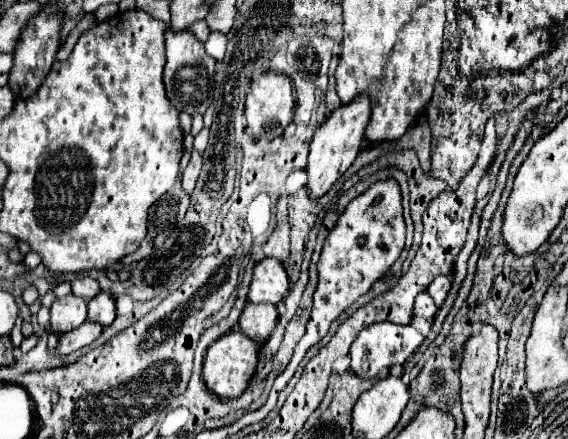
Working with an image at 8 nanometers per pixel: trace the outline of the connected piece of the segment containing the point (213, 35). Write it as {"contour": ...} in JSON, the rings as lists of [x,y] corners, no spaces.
{"contour":[[[210,32],[206,52],[210,56],[214,56],[216,60],[222,60],[224,58],[224,52],[226,52],[226,36],[222,32]]]}

